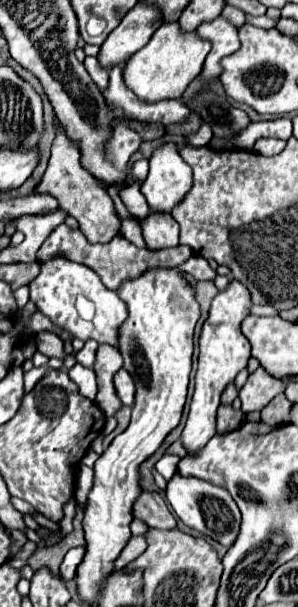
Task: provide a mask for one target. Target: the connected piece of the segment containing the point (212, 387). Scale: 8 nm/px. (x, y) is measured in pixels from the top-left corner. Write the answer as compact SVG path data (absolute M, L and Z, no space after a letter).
M233 280L227 290L219 292L211 304L209 318L203 324L199 336L199 368L195 376L195 394L187 424L181 434L181 442L189 452L197 452L199 446L205 446L205 442L215 436L215 412L219 408L221 394L249 362L251 346L249 340L241 334L241 322L249 314L249 308L249 292L245 292L245 286L241 286L237 280Z

